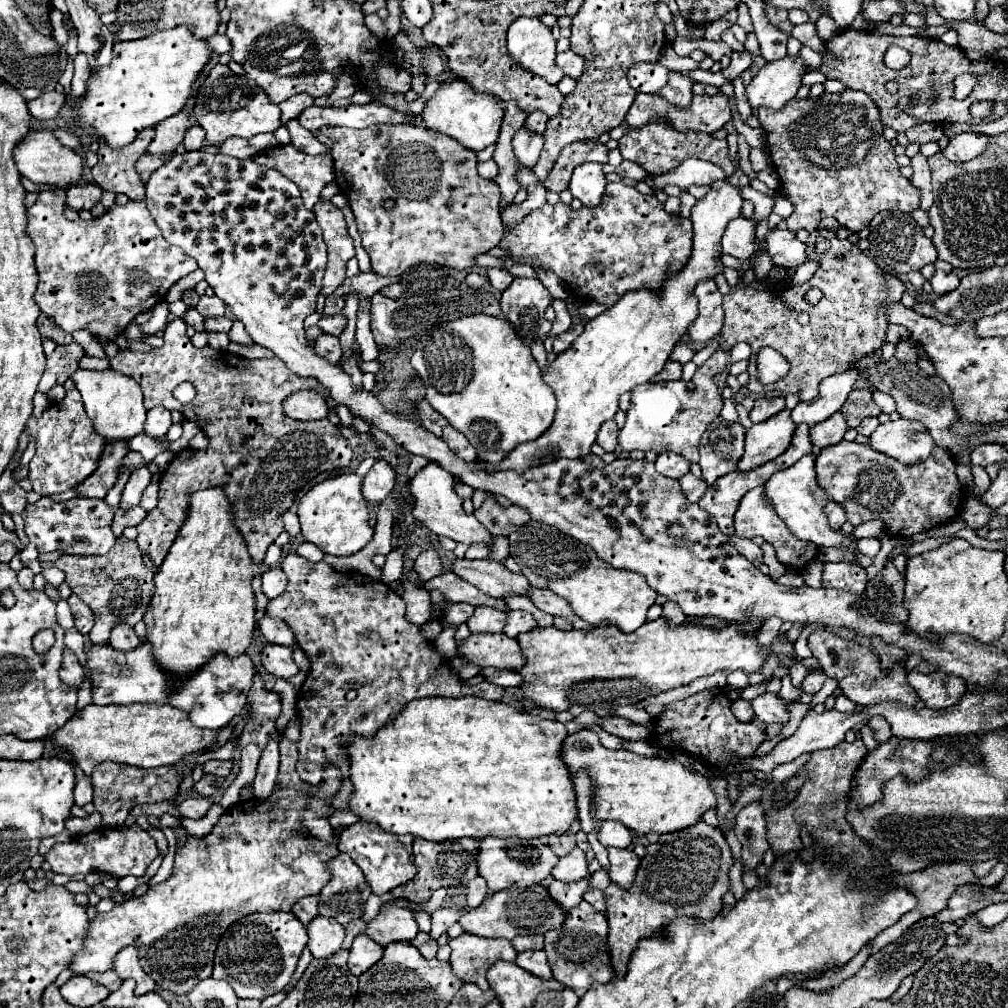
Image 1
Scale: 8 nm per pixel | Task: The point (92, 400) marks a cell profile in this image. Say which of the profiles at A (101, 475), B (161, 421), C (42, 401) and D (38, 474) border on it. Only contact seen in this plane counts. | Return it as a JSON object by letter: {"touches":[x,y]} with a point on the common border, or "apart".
{"A":{"touches":[116,441]},"B":{"touches":[144,421]},"C":"apart","D":{"touches":[87,415]}}

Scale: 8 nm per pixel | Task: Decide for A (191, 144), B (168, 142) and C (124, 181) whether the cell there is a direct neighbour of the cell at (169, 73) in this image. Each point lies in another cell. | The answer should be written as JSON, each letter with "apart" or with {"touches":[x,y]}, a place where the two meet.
{"A":"apart","B":{"touches":[168,117]},"C":{"touches":[129,142]}}

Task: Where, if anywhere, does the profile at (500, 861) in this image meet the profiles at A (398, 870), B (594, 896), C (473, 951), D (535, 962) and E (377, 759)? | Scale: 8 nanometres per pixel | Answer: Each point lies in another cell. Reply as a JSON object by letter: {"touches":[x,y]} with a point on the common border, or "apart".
{"A":"apart","B":"apart","C":"apart","D":"apart","E":{"touches":[510,836]}}

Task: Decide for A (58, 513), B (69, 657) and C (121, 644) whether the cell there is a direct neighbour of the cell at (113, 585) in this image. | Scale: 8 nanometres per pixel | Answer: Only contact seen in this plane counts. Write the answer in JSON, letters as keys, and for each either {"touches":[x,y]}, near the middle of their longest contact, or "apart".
{"A":{"touches":[93,554]},"B":"apart","C":{"touches":[115,626]}}

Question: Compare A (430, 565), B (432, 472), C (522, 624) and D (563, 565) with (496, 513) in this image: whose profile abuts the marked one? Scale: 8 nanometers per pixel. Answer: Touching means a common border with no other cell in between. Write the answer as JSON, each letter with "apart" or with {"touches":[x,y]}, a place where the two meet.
{"A":"apart","B":{"touches":[483,525]},"C":"apart","D":{"touches":[518,527]}}

